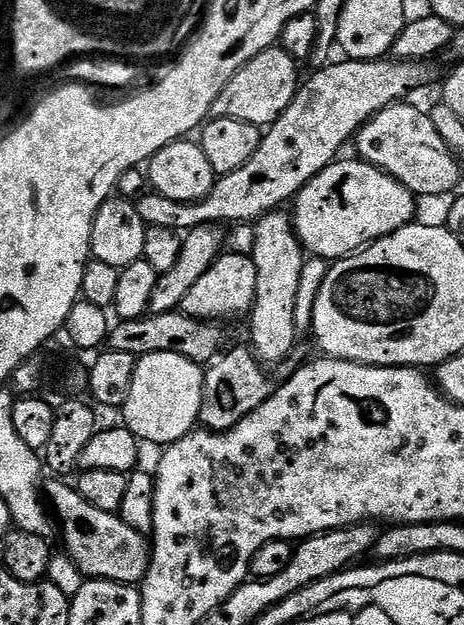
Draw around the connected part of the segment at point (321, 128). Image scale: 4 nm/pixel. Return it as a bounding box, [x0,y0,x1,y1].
[137,58,439,234]

